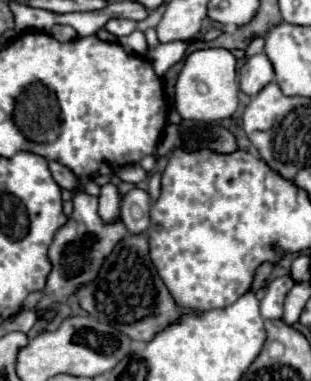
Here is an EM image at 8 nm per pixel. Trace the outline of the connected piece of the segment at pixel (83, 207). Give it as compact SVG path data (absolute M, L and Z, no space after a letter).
M50 162L50 172L52 178L56 180L56 184L64 190L74 190L74 210L68 216L68 222L64 226L58 228L58 232L54 234L54 240L50 244L48 250L48 260L52 264L52 270L48 274L46 280L46 288L44 288L44 296L38 302L38 310L50 306L52 302L66 302L68 298L72 298L82 286L92 284L104 264L104 260L110 256L110 252L114 250L114 246L126 236L126 226L122 220L114 220L114 222L104 222L98 216L98 196L90 196L84 192L82 180L66 166L58 164L58 162Z

